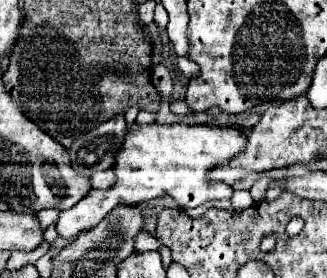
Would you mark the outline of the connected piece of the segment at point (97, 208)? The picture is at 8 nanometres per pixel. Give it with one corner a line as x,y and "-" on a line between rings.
132,125
126,129
124,143
114,159
114,187
106,191
90,191
72,209
62,211
56,227
64,239
74,239
78,233
96,227
114,207
136,205
162,193
176,199
182,209
198,207
212,199
230,199
232,187
224,183
210,185
206,175
216,163
232,159
246,145
246,131
238,127
208,127
208,125

